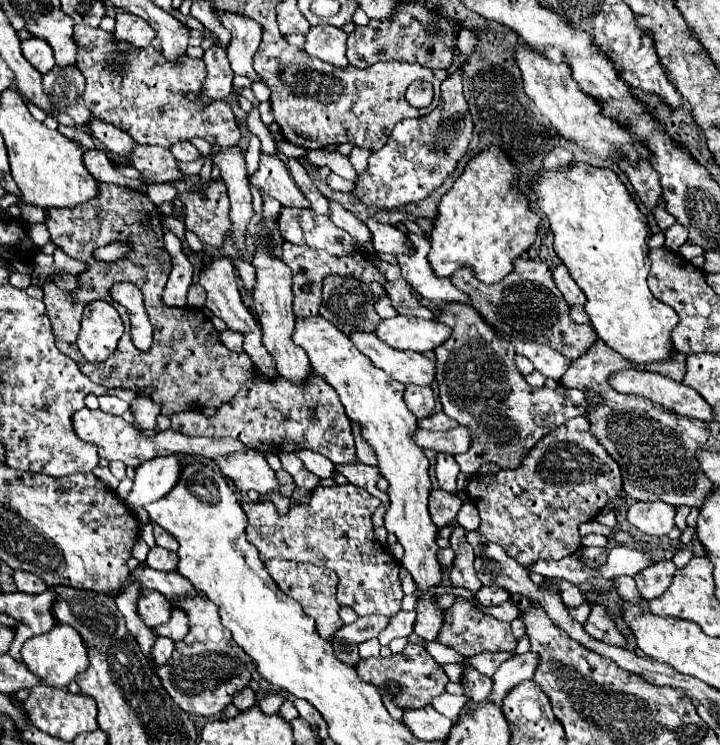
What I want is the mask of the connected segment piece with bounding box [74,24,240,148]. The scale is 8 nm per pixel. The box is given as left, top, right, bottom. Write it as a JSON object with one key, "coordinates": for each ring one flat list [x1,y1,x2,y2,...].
{"coordinates":[[76,24,78,70,86,78,84,102,92,116,102,118,138,142,170,148,176,142,200,136,210,144,236,146,240,130,228,102,212,102,208,108,198,100,186,100,186,94,200,94,206,78,202,60,182,56,180,64,166,62,160,48,120,50,110,32]]}

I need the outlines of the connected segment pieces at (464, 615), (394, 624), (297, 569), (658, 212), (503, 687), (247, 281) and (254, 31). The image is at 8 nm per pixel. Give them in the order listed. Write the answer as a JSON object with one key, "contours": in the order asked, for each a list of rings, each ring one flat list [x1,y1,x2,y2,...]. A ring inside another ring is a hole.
{"contours":[[[456,596,456,602,450,608,444,610,446,616,442,618,442,632,438,632,438,642,454,648,458,654,462,654,464,658,476,656,484,650,490,652,510,652,516,648,516,638,512,636,510,624,496,620,494,616,486,616,482,614,476,606,472,606,466,598]],[[402,611,397,612,390,618,390,624,378,634,378,642,380,646,388,646,394,638,400,636,410,636,412,634,412,626,416,620,416,611]],[[268,560,266,570,272,576,272,580,278,584,278,588,294,598,306,614,310,614,316,622,316,630,322,638,332,638,332,634,342,626,342,620,338,616,340,606,336,602,336,586,338,586,338,576,330,572,328,568,314,566,314,564,298,564,292,560],[290,564,290,566,288,566]],[[662,197,662,200,658,206,656,206,656,208,653,210,655,220,660,228,660,231,662,232,665,232,666,229,668,229,676,222,676,219,672,215,668,214,668,212,666,212,665,206,665,200]],[[526,652,522,656,514,656,514,658,502,662,500,668,496,670,496,674,492,676,494,688,492,688,486,702,502,706,504,696,514,686,518,686,518,684,522,684,526,680,532,680,536,666,538,666,538,654,534,654,534,652]],[[234,260,236,264,236,270,238,270,238,276,246,288,246,292,252,296,252,290,254,290,254,284,256,284,256,272,254,272,254,266,250,262,244,262,244,260]],[[220,12,218,20,232,32,232,40,228,46,228,60,232,64,234,74,248,76,252,82,258,82,258,76,252,68,252,56,260,44,262,28,254,20,238,14,230,16,230,12]]]}

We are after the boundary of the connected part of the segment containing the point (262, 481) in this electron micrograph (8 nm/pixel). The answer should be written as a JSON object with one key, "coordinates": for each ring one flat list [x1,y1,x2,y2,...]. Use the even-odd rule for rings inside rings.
{"coordinates":[[246,450,246,452,226,454,226,456,214,458,214,462,220,468,220,472,226,478,230,478,234,482,234,486,242,492,256,490,258,494,266,494,270,490,280,488,282,494,290,496,294,490,294,486,280,486,278,484,274,470,268,466,262,452]]}

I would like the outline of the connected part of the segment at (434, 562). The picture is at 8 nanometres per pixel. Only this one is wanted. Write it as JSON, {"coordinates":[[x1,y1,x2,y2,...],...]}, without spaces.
{"coordinates":[[322,316,296,318,296,330,292,336,294,344,302,346,310,358,314,372,326,378,326,382,338,392,340,402,346,408,346,416,360,426,362,438,372,446,378,458,380,474,388,480,390,506,384,514,384,528,392,532,404,546,404,556,400,564,412,574,418,590,430,590,438,586,442,566,436,558,438,528,428,514,430,478,428,478,428,458,412,436,418,430,416,416,408,410,404,402,404,384,398,384,376,368,368,356,364,356,348,336,344,336,334,324]]}

